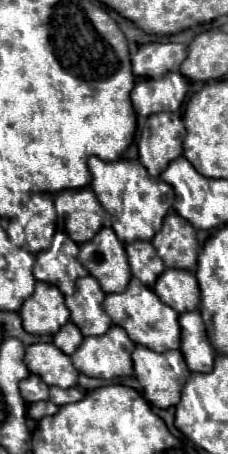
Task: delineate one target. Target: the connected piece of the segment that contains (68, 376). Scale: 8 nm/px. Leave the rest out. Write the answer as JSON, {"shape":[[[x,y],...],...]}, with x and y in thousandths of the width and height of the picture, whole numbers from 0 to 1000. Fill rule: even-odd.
{"shape":[[[140,758],[114,767],[114,806],[140,824],[175,828],[211,850],[316,855],[342,841],[342,819],[316,806],[307,784],[263,775],[237,758]]]}

